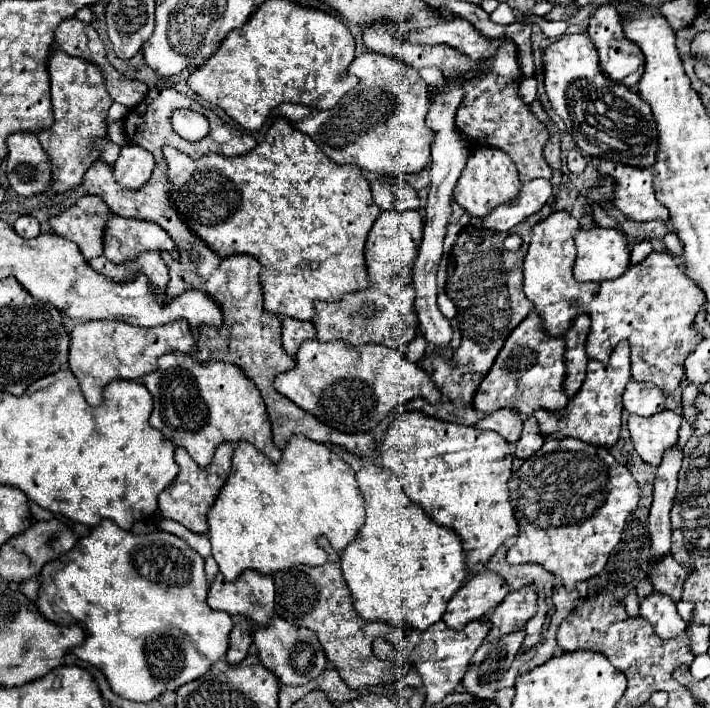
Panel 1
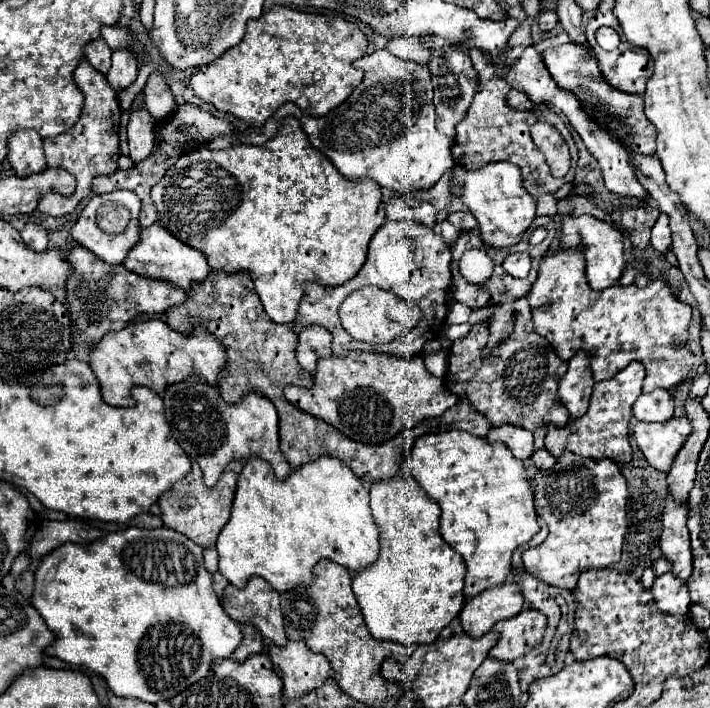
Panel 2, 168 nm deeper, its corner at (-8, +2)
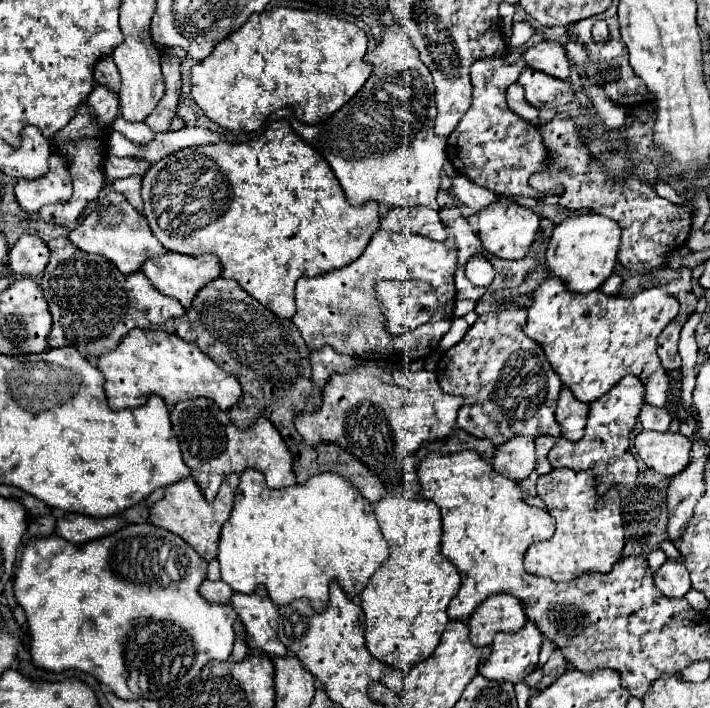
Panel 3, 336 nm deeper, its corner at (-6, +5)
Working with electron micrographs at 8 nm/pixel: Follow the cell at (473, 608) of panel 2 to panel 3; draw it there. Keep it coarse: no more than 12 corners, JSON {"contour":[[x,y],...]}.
{"contour":[[487,598],[469,618],[471,642],[491,646],[497,632],[527,622],[521,602]]}

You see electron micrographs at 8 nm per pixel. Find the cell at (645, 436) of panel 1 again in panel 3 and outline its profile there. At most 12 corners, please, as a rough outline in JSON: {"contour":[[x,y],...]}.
{"contour":[[643,430],[635,450],[649,468],[675,476],[691,462],[691,440]]}

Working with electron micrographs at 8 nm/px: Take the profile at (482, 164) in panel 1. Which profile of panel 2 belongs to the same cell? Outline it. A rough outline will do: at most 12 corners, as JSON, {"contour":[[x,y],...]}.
{"contour":[[513,163],[455,165],[451,181],[485,247],[511,247],[535,219]]}

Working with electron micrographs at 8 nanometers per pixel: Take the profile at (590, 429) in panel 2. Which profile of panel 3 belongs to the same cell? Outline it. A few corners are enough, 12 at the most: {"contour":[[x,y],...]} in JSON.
{"contour":[[625,376],[589,406],[579,442],[557,438],[553,468],[591,470],[597,492],[631,486],[629,438],[643,384]]}

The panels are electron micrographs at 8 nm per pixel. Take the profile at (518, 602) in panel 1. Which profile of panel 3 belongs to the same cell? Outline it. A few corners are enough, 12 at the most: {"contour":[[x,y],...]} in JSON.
{"contour":[[533,622],[497,634],[479,674],[521,682],[537,668],[543,636]]}

